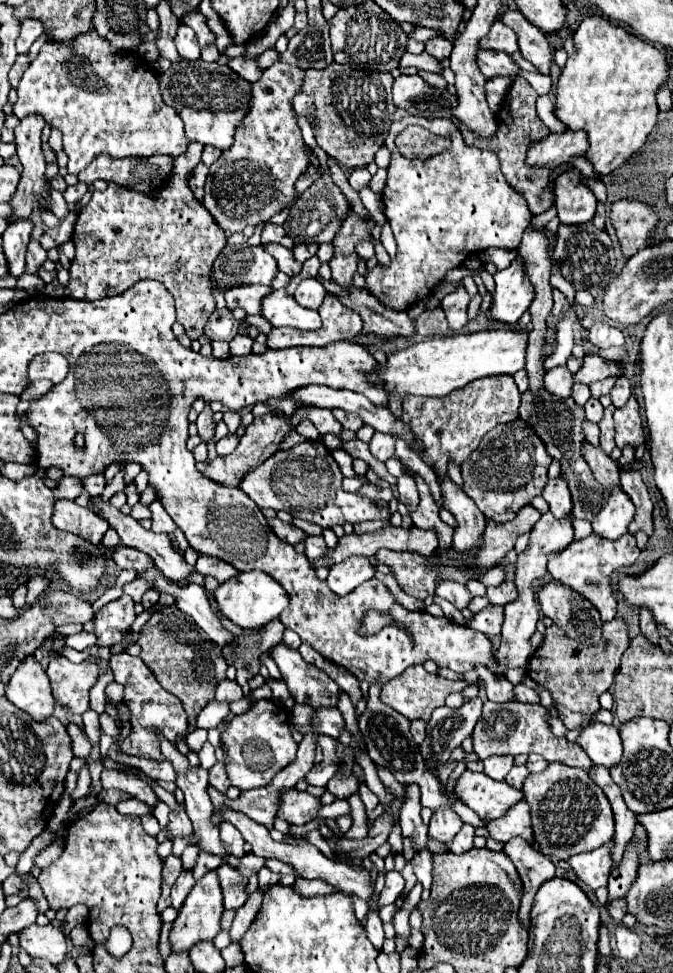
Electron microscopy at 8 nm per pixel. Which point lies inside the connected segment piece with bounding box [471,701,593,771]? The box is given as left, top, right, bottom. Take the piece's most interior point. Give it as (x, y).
(511, 728)

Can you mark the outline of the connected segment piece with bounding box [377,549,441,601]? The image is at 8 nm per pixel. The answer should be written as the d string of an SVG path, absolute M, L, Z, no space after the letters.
M381 549L377 551L377 559L393 569L397 583L407 595L423 601L435 593L435 583L441 577L433 571L421 571L421 565L425 565L425 559L421 555L413 555L411 551L403 553Z

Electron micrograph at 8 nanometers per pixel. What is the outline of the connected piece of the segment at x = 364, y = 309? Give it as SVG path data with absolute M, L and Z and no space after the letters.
M321 281L321 283L325 285L327 293L337 295L341 303L345 303L349 309L357 311L363 317L365 323L363 335L375 333L375 335L393 337L393 335L411 335L415 331L407 311L389 311L389 307L377 303L377 297L369 295L369 291L359 287L343 289L331 281Z

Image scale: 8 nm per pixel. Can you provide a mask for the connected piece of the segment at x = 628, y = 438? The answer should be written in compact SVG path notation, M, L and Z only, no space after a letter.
M631 395L629 403L625 407L615 409L615 441L617 447L623 449L625 445L641 445L645 443L645 429L643 429L643 419L639 411L637 399Z

